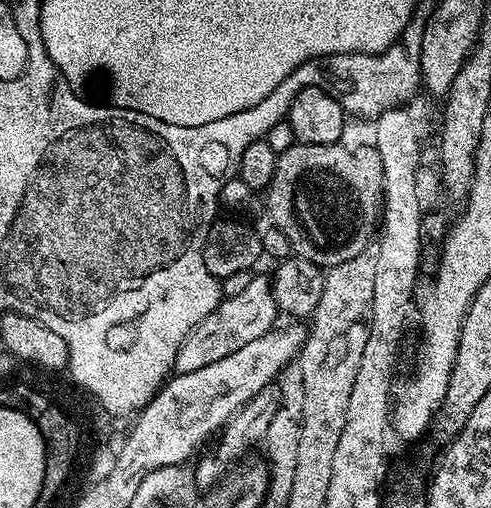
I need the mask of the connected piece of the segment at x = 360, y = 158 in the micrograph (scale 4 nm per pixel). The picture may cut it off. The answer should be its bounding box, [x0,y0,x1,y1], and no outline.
[267,142,384,269]

